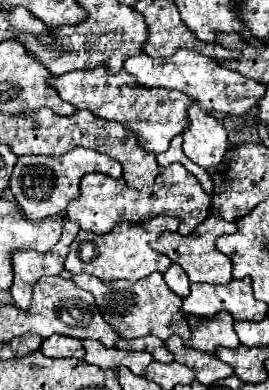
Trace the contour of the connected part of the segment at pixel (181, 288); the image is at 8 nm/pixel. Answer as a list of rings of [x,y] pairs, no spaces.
[[[172,264],[170,268],[168,268],[168,272],[164,274],[164,280],[166,280],[166,284],[170,286],[170,290],[172,292],[176,292],[180,298],[184,298],[184,296],[188,296],[188,288],[190,288],[190,282],[188,282],[188,276],[186,276],[186,272],[182,272],[182,268],[178,268],[178,264]]]

